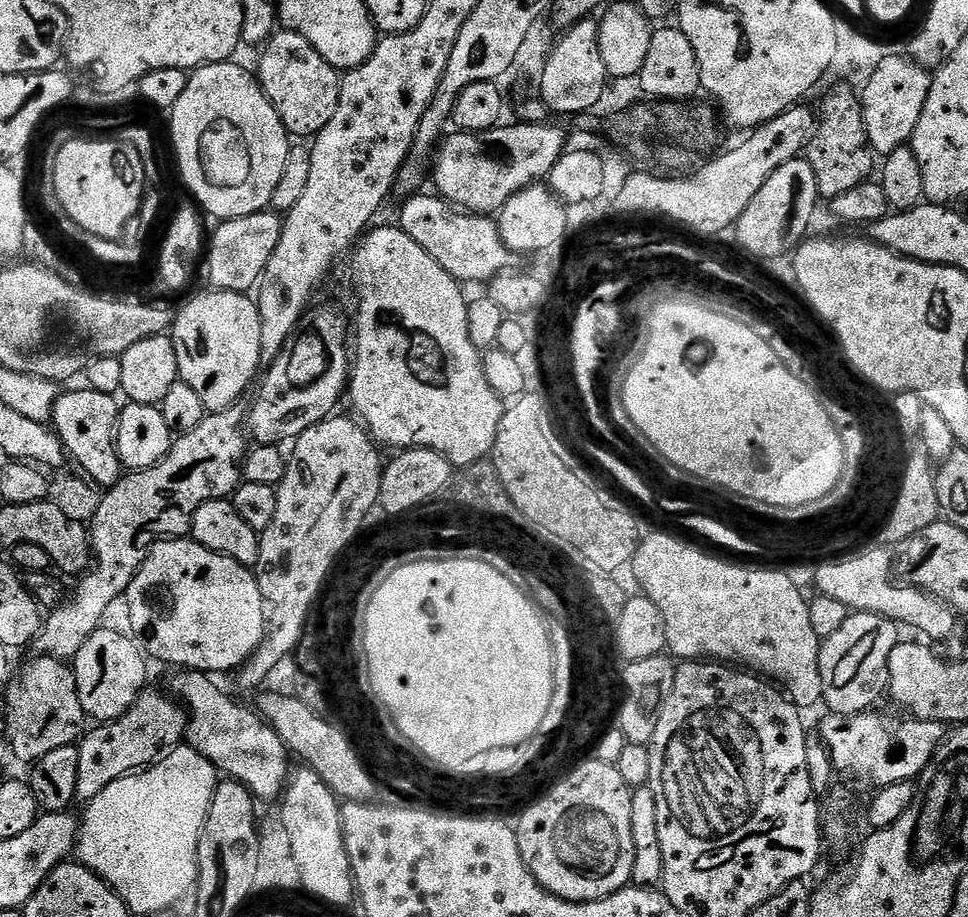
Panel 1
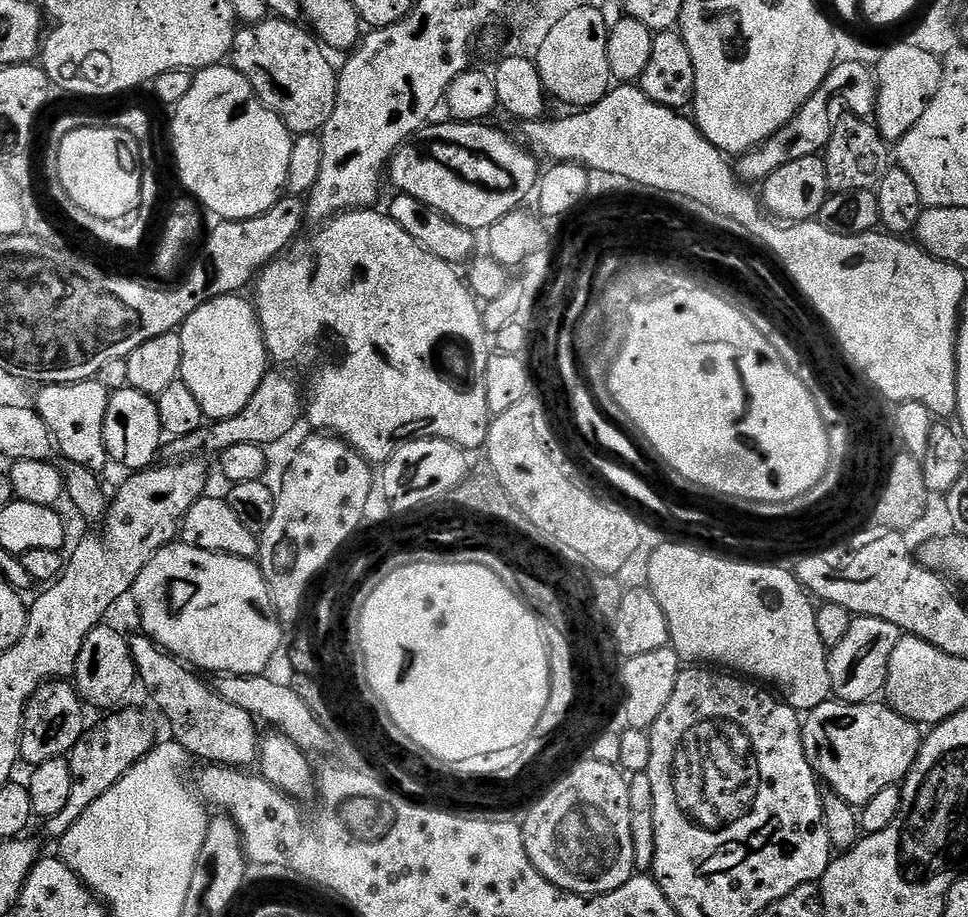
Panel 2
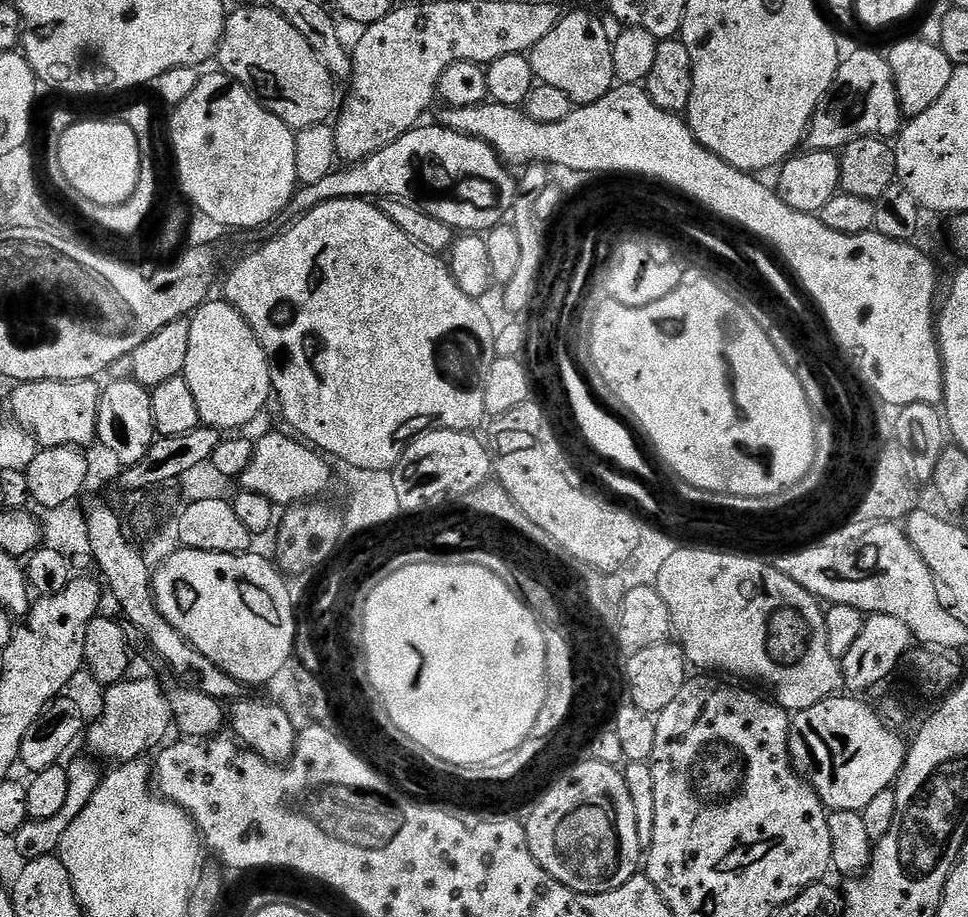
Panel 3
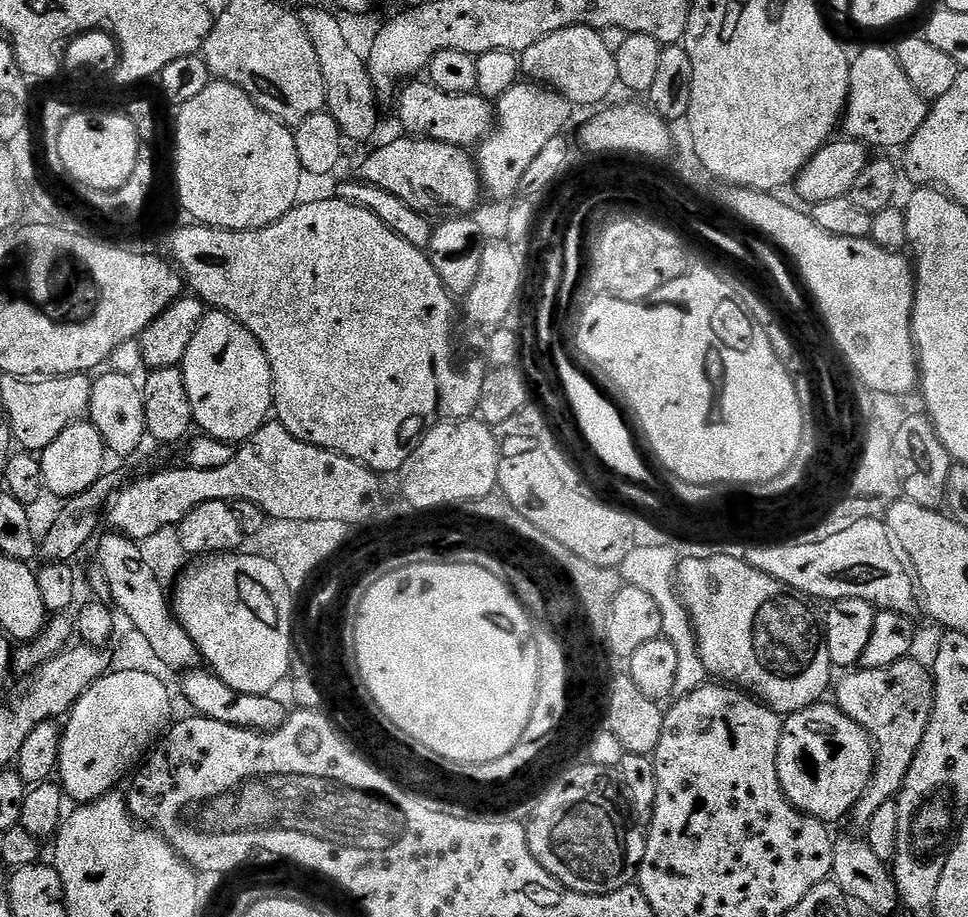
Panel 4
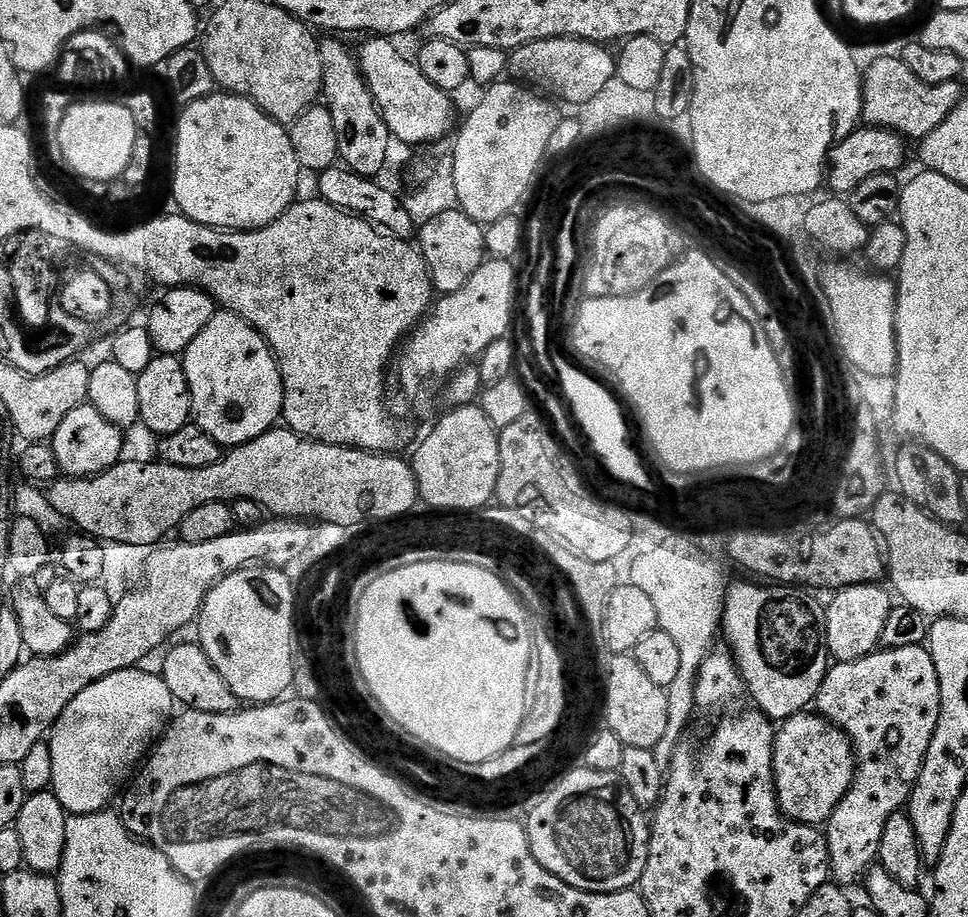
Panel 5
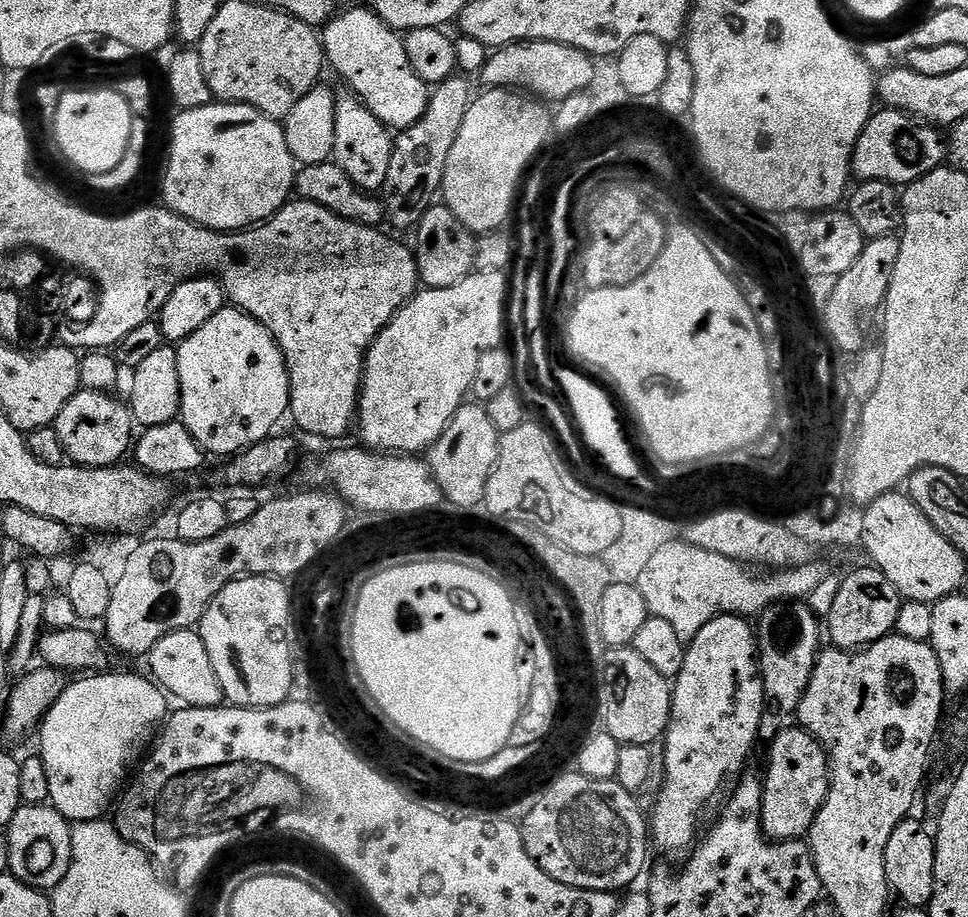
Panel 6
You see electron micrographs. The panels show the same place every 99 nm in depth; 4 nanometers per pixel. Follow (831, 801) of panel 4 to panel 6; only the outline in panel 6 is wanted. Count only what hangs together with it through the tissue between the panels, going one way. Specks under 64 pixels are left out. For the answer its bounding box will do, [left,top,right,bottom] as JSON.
[760,726,828,840]

